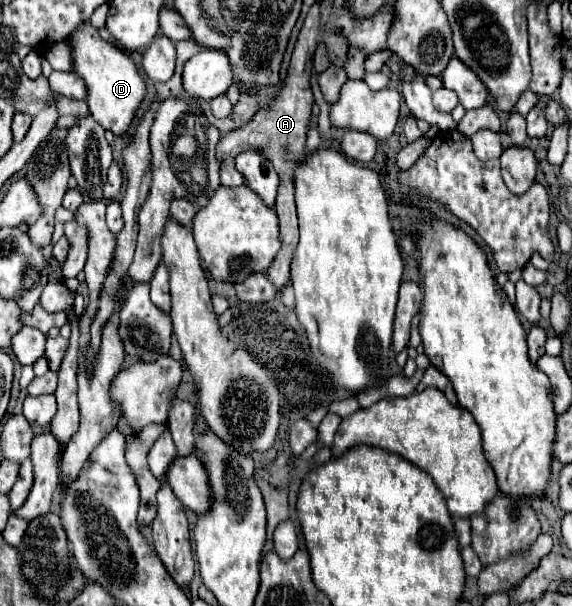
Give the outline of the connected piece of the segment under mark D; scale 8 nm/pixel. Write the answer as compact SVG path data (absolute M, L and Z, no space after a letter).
M89 22L73 30L69 38L73 50L73 72L79 74L87 84L87 102L91 116L115 136L127 134L131 120L145 98L145 80L137 72L137 66L133 64L131 56L103 42L99 32Z

